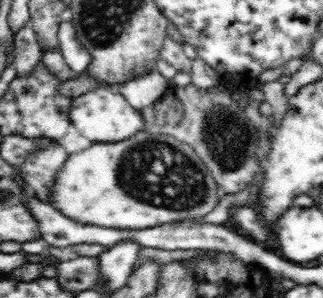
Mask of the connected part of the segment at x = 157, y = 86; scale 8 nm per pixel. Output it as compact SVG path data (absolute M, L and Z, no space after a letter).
M150 71L124 83L118 90L132 107L141 110L158 101L168 91L168 85L166 85L166 78L160 72Z

